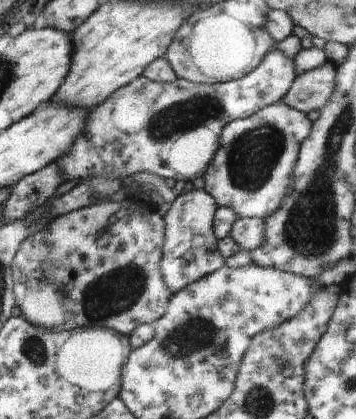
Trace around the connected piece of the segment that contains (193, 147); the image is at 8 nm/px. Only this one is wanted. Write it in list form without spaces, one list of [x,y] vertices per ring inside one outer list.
[[[272,47],[261,63],[241,79],[225,83],[200,84],[186,79],[174,79],[162,84],[148,80],[143,74],[125,87],[120,87],[112,100],[106,99],[89,112],[85,130],[56,163],[63,170],[63,180],[79,182],[100,175],[106,179],[123,179],[139,172],[149,172],[163,179],[174,178],[192,182],[203,176],[207,166],[218,152],[221,130],[233,120],[241,119],[269,104],[282,101],[290,90],[296,75],[294,59],[287,57],[278,47]]]

